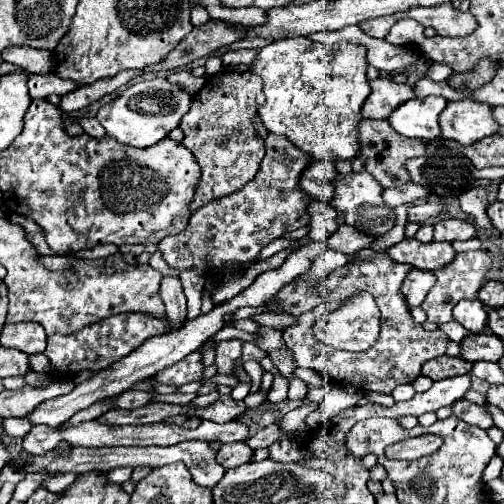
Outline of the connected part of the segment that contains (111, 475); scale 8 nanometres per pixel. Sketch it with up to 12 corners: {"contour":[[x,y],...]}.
{"contour":[[122,467],[107,473],[109,483],[130,479],[133,468]]}

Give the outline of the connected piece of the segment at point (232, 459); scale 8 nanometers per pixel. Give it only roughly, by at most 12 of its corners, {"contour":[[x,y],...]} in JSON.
{"contour":[[244,442],[222,444],[216,462],[226,470],[250,462]]}

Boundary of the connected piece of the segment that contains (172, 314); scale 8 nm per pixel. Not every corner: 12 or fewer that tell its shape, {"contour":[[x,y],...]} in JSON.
{"contour":[[164,276],[160,298],[174,326],[186,318],[186,296],[176,276]]}

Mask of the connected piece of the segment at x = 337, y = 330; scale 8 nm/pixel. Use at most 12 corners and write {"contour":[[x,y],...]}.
{"contour":[[368,292],[346,298],[312,324],[336,350],[364,352],[380,332]]}

